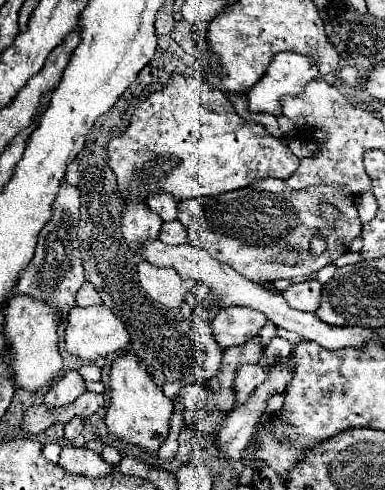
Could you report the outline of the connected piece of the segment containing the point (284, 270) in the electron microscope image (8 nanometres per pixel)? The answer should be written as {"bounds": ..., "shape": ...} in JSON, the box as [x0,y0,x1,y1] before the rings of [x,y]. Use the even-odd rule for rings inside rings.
{"bounds":[176,179,362,283],"shape":[[[258,179],[258,183],[254,183],[254,187],[246,187],[246,189],[242,189],[242,191],[234,191],[234,193],[232,193],[232,191],[230,191],[230,193],[222,193],[222,195],[216,195],[216,197],[194,197],[194,199],[182,199],[182,201],[178,201],[178,217],[176,217],[176,219],[178,219],[178,221],[180,221],[182,225],[184,225],[184,227],[186,227],[186,233],[188,233],[188,243],[190,243],[190,245],[194,245],[194,247],[198,247],[198,249],[206,249],[206,251],[208,251],[208,253],[210,253],[210,255],[212,255],[214,259],[218,259],[220,263],[226,263],[226,265],[230,265],[230,267],[234,267],[234,271],[238,271],[240,275],[244,275],[246,279],[252,279],[252,281],[256,281],[256,283],[266,283],[266,281],[278,281],[281,279],[296,279],[296,277],[310,277],[312,273],[316,273],[316,271],[320,271],[322,267],[326,267],[326,265],[330,265],[330,263],[334,263],[334,261],[336,261],[336,259],[338,259],[338,257],[340,257],[342,253],[346,253],[346,251],[348,251],[348,245],[350,245],[350,241],[352,241],[354,237],[358,237],[358,235],[360,235],[360,231],[362,231],[362,223],[360,223],[360,219],[358,219],[358,211],[356,211],[356,207],[354,207],[354,201],[352,201],[352,195],[346,195],[346,193],[344,193],[342,189],[336,189],[330,186],[308,187],[308,189],[302,189],[302,191],[290,191],[290,189],[286,187],[286,183],[284,183],[284,181],[278,181],[278,179]],[[320,203],[330,203],[330,205],[332,205],[332,207],[334,207],[334,209],[336,209],[336,211],[340,213],[340,219],[338,219],[338,223],[336,223],[336,225],[328,225],[328,227],[320,227],[320,225],[324,225],[324,221],[320,219],[320,213],[318,213],[318,211],[320,211]],[[318,227],[320,227],[322,231],[328,231],[328,237],[326,237],[326,239],[328,239],[328,249],[326,249],[326,253],[324,253],[322,257],[316,257],[316,259],[314,259],[314,257],[308,257],[308,249],[310,249],[310,239],[312,239],[312,233],[314,233],[314,231],[316,231]],[[282,251],[298,251],[298,253],[302,255],[302,263],[298,263],[298,267],[278,267],[278,263],[272,263],[272,255],[278,255],[278,253],[282,253]]]}

